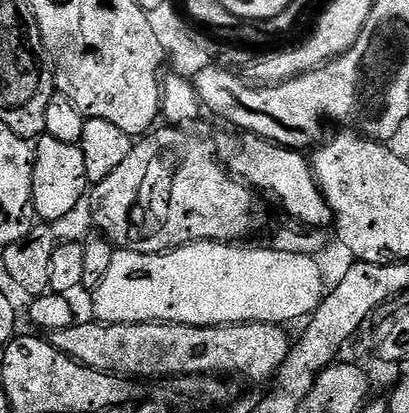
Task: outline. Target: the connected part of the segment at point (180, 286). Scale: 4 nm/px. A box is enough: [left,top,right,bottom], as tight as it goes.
[91,241,326,326]

